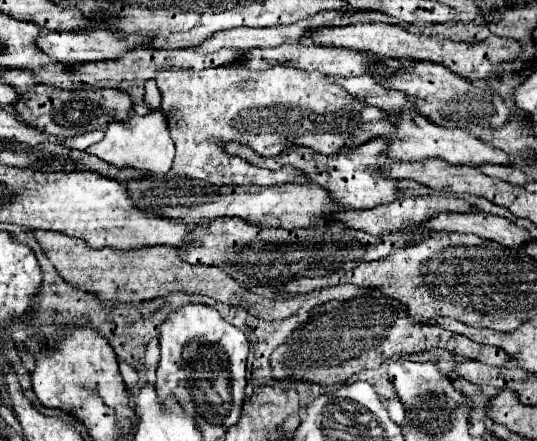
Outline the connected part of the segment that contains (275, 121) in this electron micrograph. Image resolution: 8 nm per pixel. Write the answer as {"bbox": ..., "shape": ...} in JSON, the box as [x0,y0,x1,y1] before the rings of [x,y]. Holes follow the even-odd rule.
{"bbox":[155,66,394,186],"shape":[[[236,66],[212,67],[196,74],[183,75],[182,69],[171,68],[158,73],[155,78],[158,90],[162,92],[162,112],[168,118],[170,134],[176,144],[176,156],[172,164],[172,172],[186,178],[206,180],[210,184],[258,184],[258,186],[276,186],[284,182],[304,182],[302,172],[294,172],[292,168],[282,168],[278,172],[262,170],[252,166],[242,158],[232,158],[224,152],[224,148],[212,140],[234,140],[250,146],[260,156],[276,156],[288,146],[308,146],[320,154],[334,154],[342,146],[356,148],[372,138],[388,136],[394,132],[394,126],[384,118],[384,112],[374,106],[366,106],[364,102],[350,96],[340,84],[330,84],[328,76],[320,72],[306,72],[290,66],[274,66],[268,70],[252,71]],[[250,78],[254,86],[250,90],[242,90],[240,82]]]}

